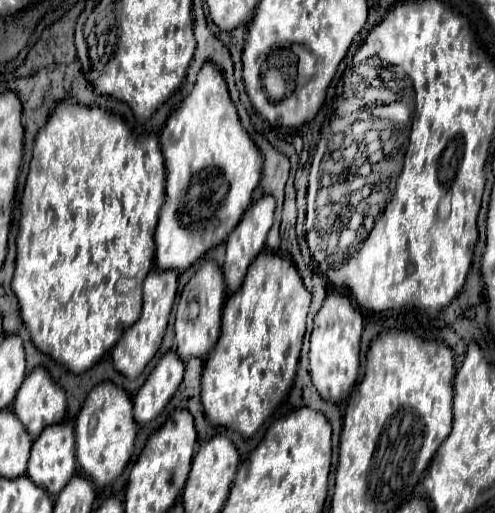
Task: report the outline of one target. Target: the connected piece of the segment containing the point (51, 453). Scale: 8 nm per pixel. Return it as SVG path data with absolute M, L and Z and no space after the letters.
M68 421L46 425L42 433L34 439L32 451L30 451L30 461L28 461L28 477L44 487L52 497L58 495L58 491L70 481L70 477L76 475L76 461L74 461L74 425Z

